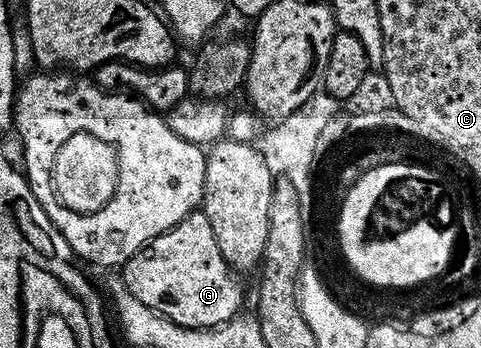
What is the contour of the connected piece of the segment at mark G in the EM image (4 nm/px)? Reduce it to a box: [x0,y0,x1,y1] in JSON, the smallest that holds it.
[122,213,244,331]

